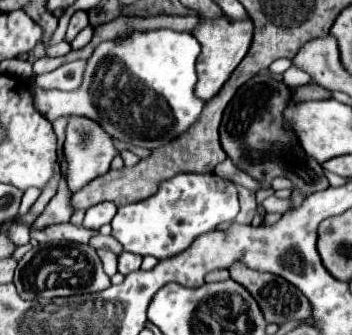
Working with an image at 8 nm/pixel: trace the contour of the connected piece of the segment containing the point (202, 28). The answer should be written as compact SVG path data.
M220 16L220 18L200 18L196 28L192 30L196 40L200 42L202 50L196 60L196 72L198 72L198 82L194 88L194 94L200 100L210 100L214 98L224 82L230 78L234 68L240 64L240 60L246 56L250 42L252 42L252 22L246 20L234 20L230 16Z

